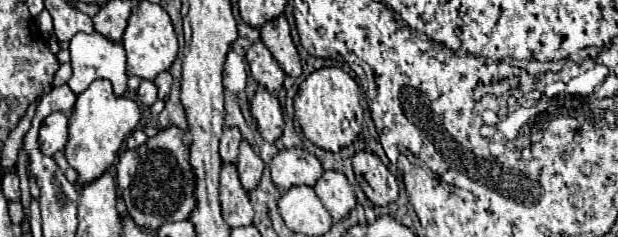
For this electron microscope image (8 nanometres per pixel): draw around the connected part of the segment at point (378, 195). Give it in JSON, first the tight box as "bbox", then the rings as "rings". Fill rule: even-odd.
{"bbox":[353,151,399,205],"rings":[[[359,151],[353,155],[353,171],[369,183],[369,199],[375,205],[389,205],[397,201],[399,183],[395,175],[383,165],[383,161],[371,151]]]}

